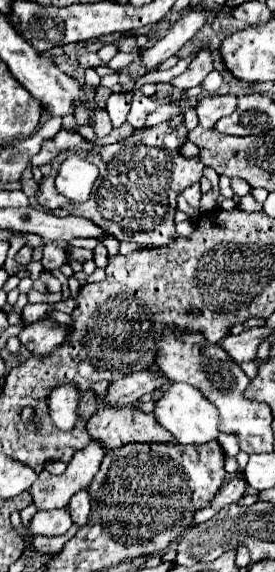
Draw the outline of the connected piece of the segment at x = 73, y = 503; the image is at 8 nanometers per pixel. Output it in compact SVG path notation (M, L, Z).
M81 489L81 493L75 493L69 501L69 511L71 511L71 519L77 525L85 525L89 519L89 493L87 489Z

